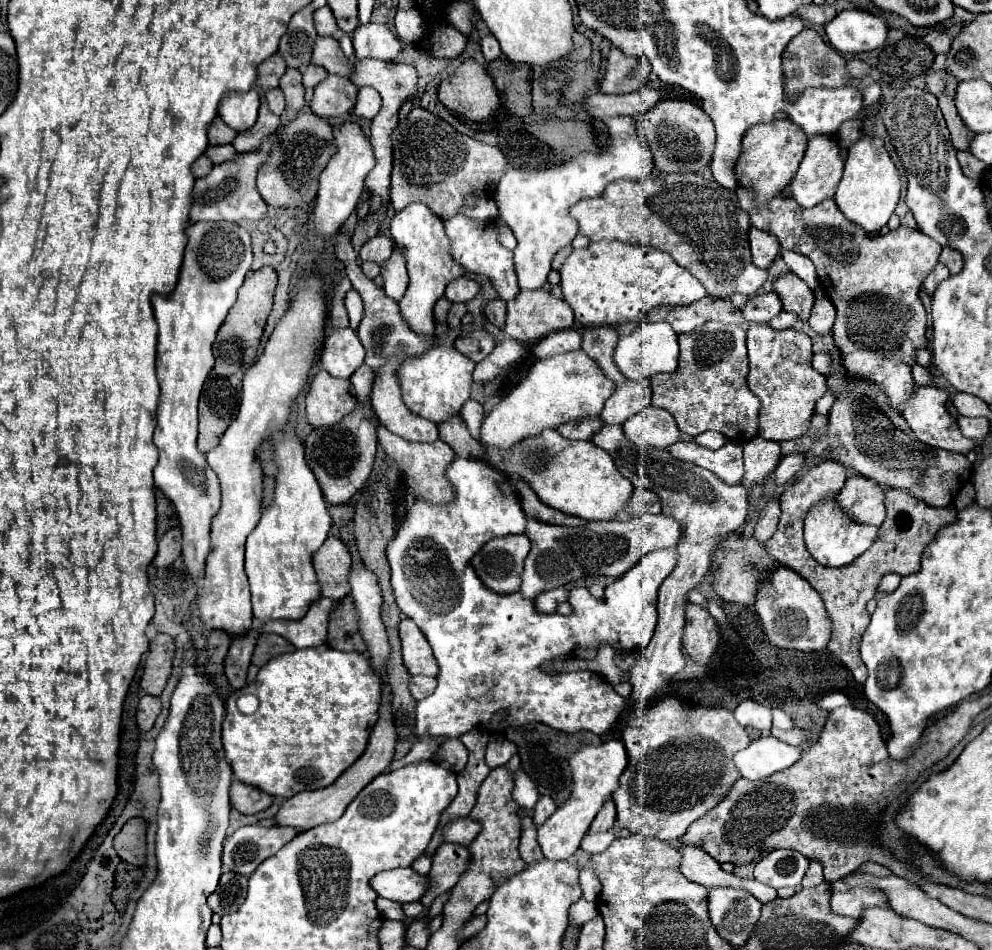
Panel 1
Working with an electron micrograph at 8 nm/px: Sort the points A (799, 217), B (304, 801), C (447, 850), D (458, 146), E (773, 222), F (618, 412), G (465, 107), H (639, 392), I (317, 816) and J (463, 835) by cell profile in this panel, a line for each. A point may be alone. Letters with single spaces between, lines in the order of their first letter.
A E
B I
C
D
F H
G
J

